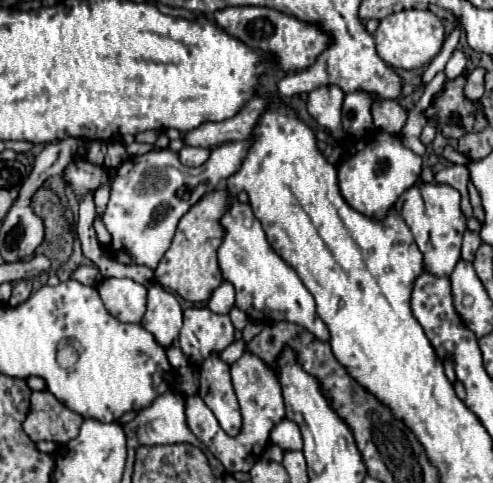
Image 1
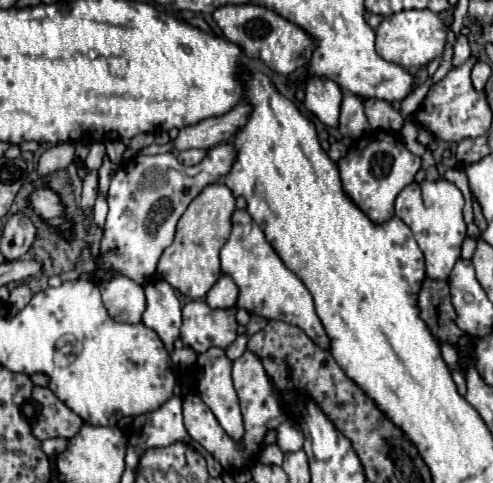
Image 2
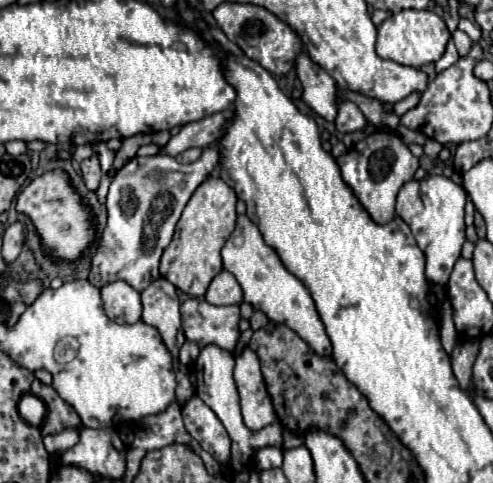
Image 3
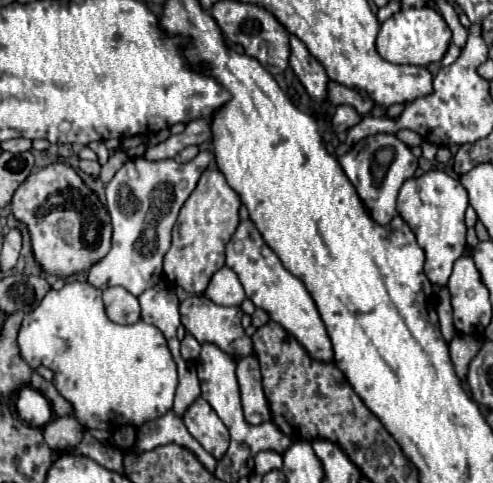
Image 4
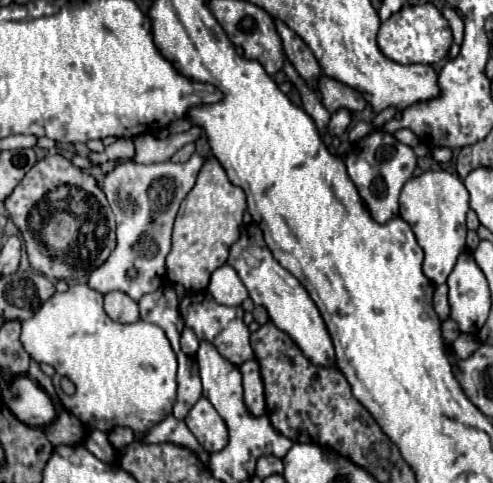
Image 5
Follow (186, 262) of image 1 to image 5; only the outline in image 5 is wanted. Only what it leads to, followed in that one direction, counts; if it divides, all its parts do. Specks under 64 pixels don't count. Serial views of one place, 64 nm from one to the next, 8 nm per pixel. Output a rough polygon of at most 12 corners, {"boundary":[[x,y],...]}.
{"boundary":[[206,156],[176,216],[168,280],[206,290],[240,238],[244,190]]}

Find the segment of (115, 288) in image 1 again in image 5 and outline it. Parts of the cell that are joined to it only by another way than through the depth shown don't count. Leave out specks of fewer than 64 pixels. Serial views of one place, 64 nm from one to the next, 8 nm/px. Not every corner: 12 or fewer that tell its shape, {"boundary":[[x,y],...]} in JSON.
{"boundary":[[124,292],[104,296],[106,314],[122,324],[138,322],[138,304]]}

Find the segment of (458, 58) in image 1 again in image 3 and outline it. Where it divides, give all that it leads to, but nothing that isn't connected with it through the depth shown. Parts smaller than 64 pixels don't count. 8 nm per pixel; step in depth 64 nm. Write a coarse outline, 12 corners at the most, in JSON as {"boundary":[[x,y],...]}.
{"boundary":[[462,30],[452,34],[460,56],[466,56],[472,40]]}

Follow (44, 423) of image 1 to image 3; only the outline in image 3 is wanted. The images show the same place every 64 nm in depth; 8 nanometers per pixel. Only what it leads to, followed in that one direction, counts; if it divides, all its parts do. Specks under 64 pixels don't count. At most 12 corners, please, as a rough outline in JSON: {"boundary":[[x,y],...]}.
{"boundary":[[32,382],[48,414],[42,436],[76,428],[78,414],[52,386]]}

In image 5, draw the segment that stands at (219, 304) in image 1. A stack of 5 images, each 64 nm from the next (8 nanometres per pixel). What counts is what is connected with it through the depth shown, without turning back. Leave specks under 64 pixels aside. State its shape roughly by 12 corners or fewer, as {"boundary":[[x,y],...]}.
{"boundary":[[230,264],[212,272],[208,292],[218,304],[240,306],[248,298]]}

